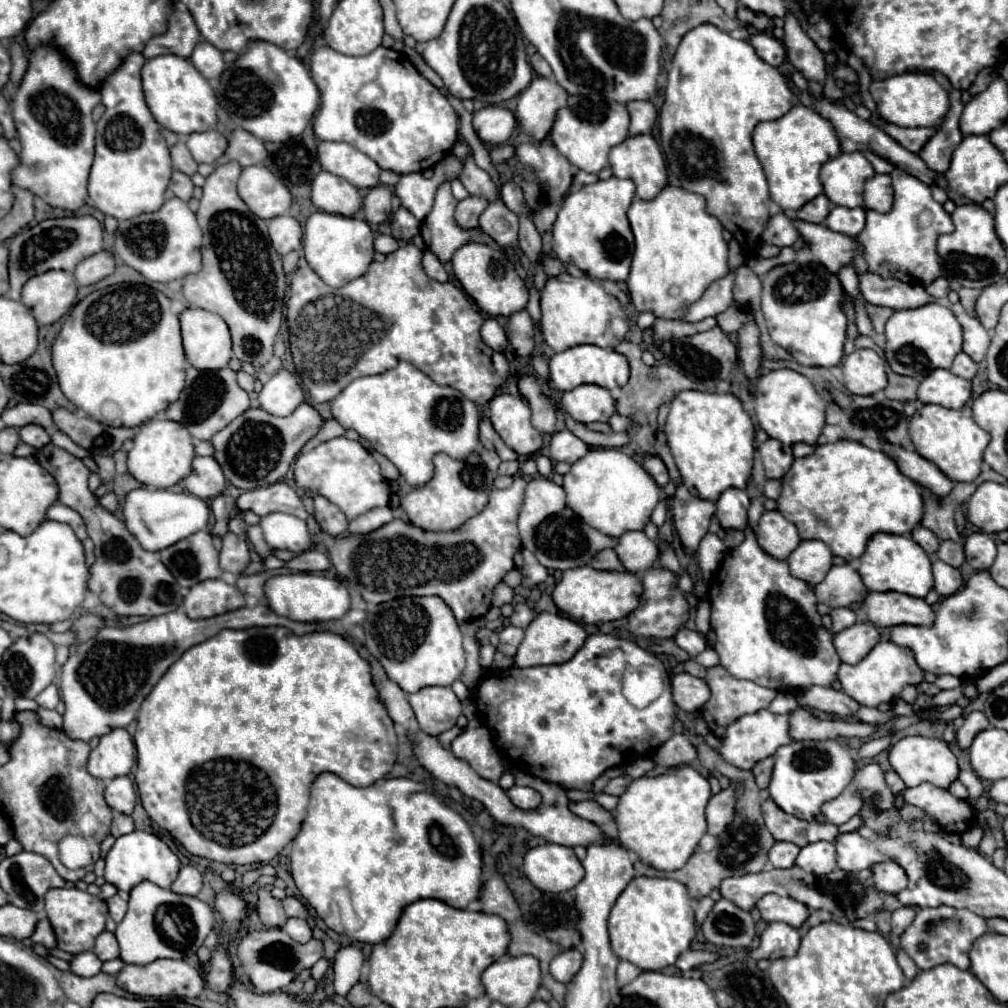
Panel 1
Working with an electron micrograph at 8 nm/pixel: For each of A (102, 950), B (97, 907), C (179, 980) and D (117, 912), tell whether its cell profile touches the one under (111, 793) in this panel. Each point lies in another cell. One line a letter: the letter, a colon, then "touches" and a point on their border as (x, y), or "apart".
A: apart
B: apart
C: apart
D: apart

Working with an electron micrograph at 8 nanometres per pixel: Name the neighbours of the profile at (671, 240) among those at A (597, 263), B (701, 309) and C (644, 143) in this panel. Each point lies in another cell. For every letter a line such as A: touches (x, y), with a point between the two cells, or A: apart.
A: touches (632, 236)
B: touches (703, 293)
C: touches (654, 197)

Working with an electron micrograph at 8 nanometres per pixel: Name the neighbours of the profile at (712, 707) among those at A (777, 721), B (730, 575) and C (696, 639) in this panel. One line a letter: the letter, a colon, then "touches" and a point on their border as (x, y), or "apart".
A: touches (740, 717)
B: touches (747, 679)
C: apart

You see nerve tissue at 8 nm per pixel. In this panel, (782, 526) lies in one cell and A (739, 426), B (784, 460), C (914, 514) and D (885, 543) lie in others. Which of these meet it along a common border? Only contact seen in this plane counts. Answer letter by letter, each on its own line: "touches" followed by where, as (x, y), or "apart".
A: apart
B: apart
C: touches (791, 523)
D: apart

